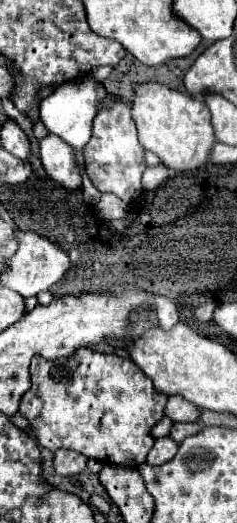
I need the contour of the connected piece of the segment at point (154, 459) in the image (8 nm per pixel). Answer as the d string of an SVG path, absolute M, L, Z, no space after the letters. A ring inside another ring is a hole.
M168 437L156 439L154 447L150 449L150 453L146 457L146 463L148 465L164 465L166 461L170 461L176 455L176 449L178 449L178 445L174 441L170 441Z

